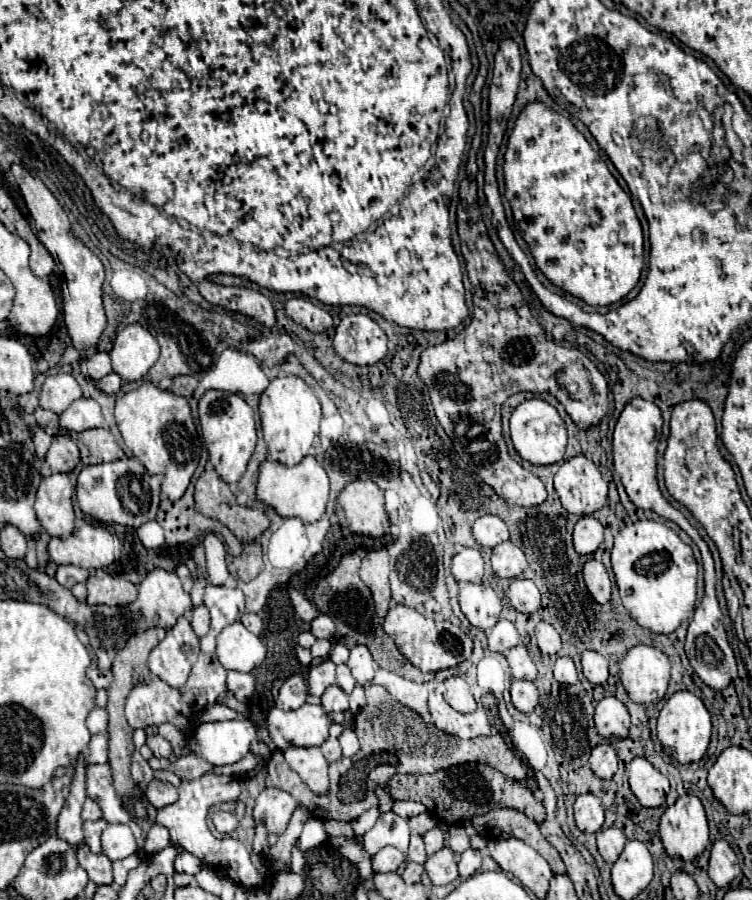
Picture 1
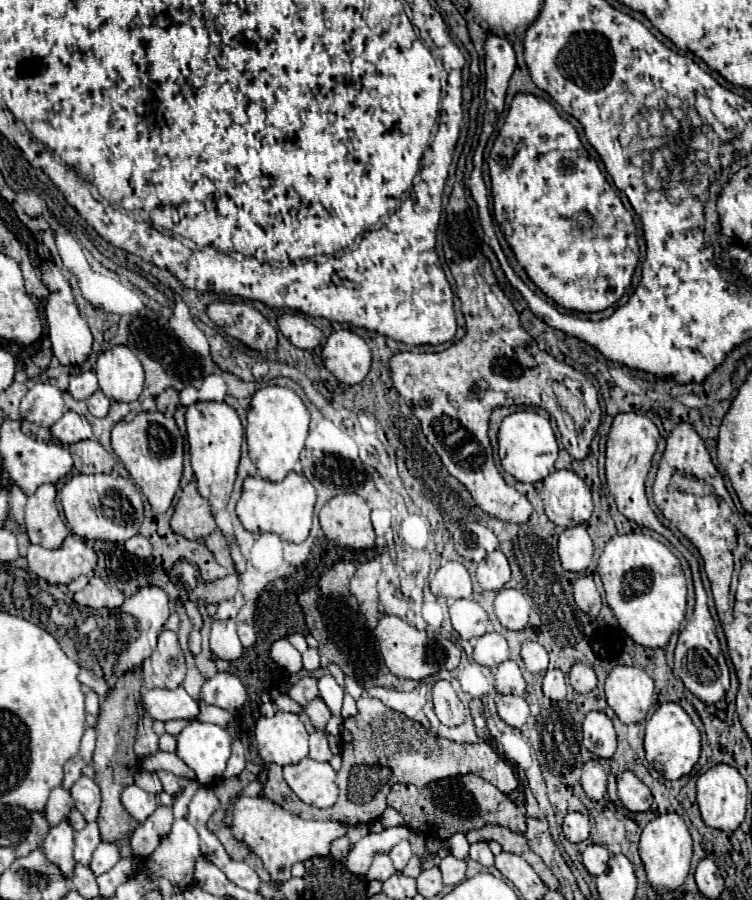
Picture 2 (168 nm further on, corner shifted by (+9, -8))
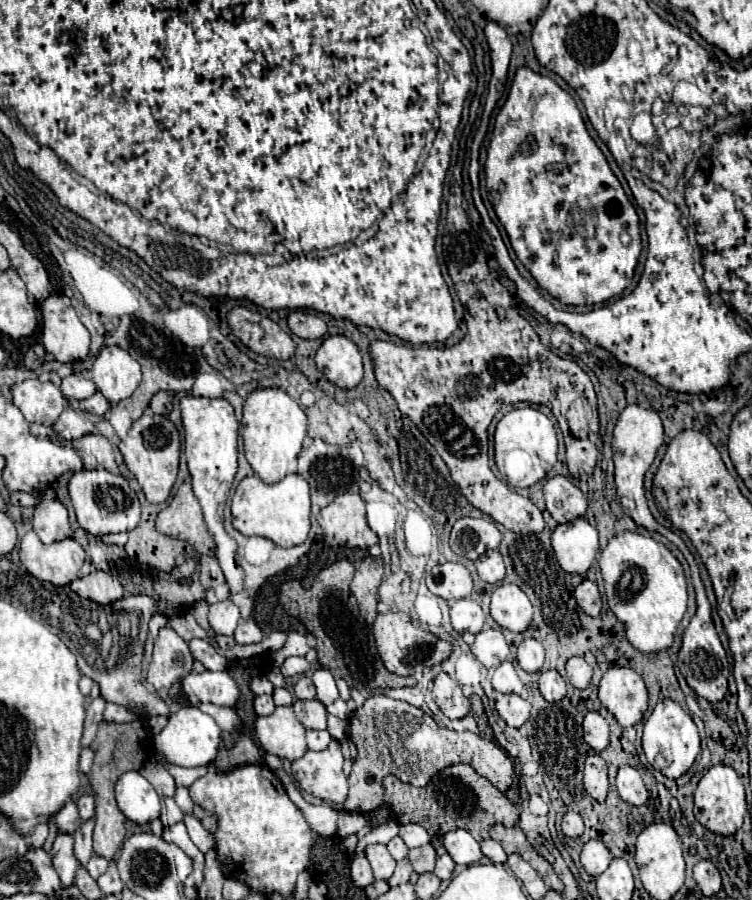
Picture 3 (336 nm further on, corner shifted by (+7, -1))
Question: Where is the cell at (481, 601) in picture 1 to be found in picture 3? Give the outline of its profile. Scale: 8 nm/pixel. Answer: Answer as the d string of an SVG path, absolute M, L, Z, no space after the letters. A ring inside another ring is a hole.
M466 597L462 601L456 601L450 607L450 619L452 619L454 631L458 631L460 635L478 633L484 627L484 611L470 597Z

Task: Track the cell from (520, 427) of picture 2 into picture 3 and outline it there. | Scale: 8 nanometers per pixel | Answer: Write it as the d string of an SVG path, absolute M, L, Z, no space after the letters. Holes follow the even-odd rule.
M518 407L506 413L494 433L494 461L508 483L514 487L530 487L550 475L558 453L558 439L552 421L534 407Z

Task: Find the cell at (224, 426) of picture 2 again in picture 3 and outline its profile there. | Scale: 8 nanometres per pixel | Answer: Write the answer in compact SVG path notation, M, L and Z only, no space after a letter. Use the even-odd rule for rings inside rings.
M186 395L180 401L180 411L182 411L182 425L184 425L184 437L186 437L184 453L186 453L188 471L192 477L192 489L204 511L206 527L216 541L216 557L226 575L230 591L236 593L244 585L244 571L240 569L236 561L236 541L230 539L222 527L222 515L224 515L226 499L228 499L236 469L238 469L238 463L236 463L238 449L236 447L238 447L238 427L240 425L236 421L234 407L226 399L206 399L206 397Z

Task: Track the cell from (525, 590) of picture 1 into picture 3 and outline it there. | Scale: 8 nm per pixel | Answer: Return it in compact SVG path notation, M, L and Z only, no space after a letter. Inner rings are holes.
M502 583L492 593L490 615L502 629L524 633L532 621L532 603L518 585Z

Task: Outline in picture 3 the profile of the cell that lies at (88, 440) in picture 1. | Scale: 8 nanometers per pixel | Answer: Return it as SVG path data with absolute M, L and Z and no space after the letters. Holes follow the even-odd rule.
M86 435L72 445L82 457L84 469L106 469L110 473L118 473L112 445L104 435Z

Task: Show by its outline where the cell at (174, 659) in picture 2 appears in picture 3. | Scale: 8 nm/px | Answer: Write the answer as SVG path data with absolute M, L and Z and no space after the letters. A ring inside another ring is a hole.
M162 627L154 643L154 657L148 665L146 681L156 689L156 693L166 701L170 687L176 679L192 671L192 655L188 643L172 629Z

